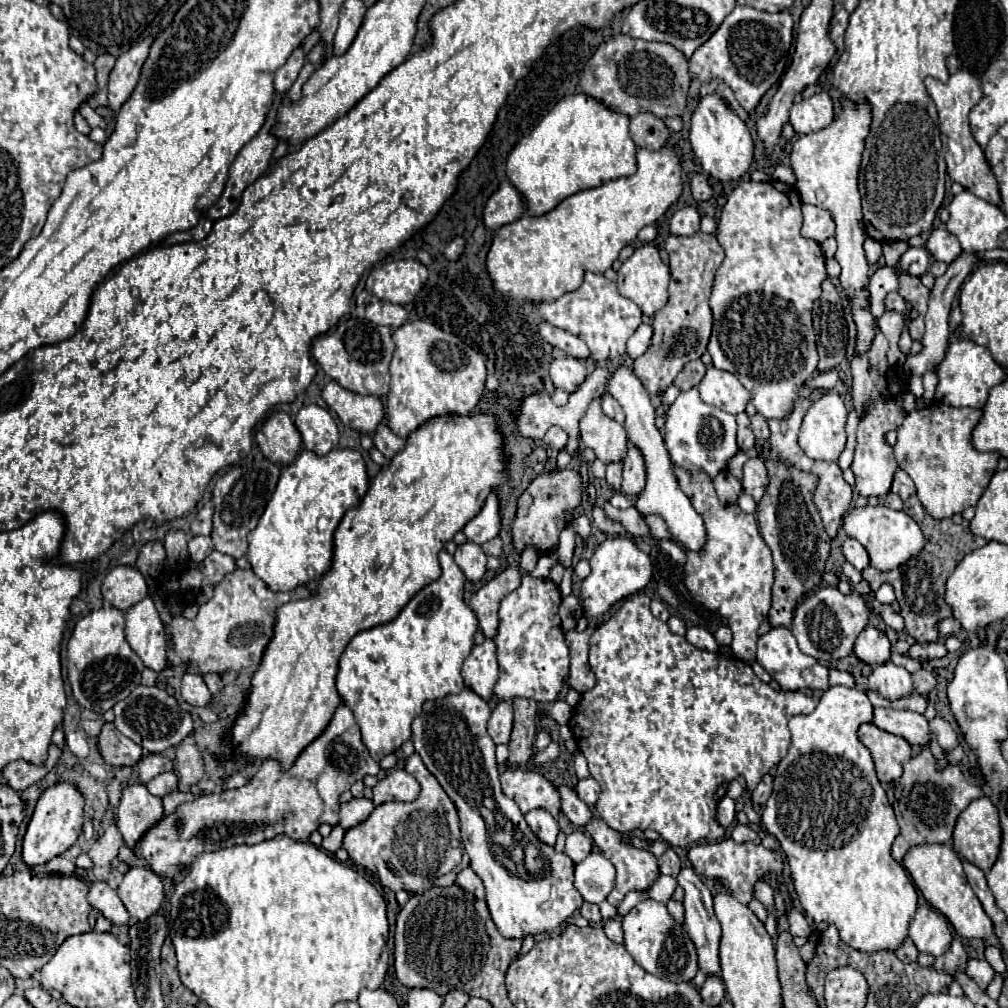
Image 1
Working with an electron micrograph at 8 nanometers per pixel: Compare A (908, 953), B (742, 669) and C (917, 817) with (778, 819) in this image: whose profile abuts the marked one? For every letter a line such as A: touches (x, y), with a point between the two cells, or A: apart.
A: touches (901, 943)
B: touches (789, 729)
C: touches (897, 835)

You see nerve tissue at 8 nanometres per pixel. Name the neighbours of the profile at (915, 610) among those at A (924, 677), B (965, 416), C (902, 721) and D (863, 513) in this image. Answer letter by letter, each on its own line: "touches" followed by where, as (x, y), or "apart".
A: apart
B: touches (930, 514)
C: apart
D: touches (910, 556)

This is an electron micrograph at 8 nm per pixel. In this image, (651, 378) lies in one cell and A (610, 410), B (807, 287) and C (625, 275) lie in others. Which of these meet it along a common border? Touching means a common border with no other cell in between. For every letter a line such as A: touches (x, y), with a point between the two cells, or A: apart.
A: apart
B: touches (716, 269)
C: touches (668, 292)

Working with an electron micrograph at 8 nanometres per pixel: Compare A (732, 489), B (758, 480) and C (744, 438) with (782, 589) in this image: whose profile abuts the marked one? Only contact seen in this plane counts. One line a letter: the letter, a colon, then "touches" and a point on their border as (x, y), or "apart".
A: apart
B: touches (766, 474)
C: touches (753, 434)

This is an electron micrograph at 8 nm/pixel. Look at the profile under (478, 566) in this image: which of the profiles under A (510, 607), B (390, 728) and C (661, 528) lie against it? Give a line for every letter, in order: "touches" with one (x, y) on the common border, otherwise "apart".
A: apart
B: touches (459, 567)
C: apart

